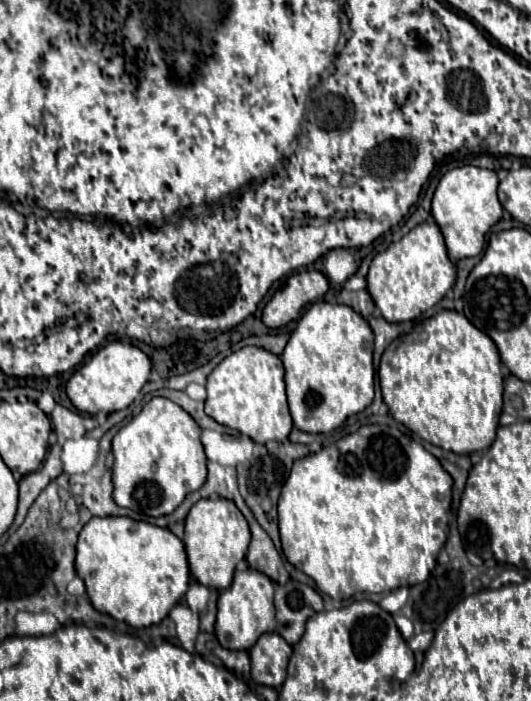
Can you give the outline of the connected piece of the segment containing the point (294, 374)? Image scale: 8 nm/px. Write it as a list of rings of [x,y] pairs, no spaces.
[[[315,302],[289,336],[281,356],[293,424],[301,432],[323,434],[373,402],[373,334],[367,322],[349,306]]]

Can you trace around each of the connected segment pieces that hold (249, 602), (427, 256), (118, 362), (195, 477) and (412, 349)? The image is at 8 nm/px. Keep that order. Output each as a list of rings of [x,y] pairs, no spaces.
[[[237,570],[233,584],[219,594],[215,636],[227,650],[251,650],[257,638],[265,632],[275,632],[275,606],[273,606],[273,582],[257,570]]]
[[[433,220],[415,226],[399,242],[391,244],[385,252],[377,254],[369,266],[367,292],[383,318],[391,324],[415,320],[419,314],[435,306],[445,292],[455,284],[455,266],[447,258],[443,236]]]
[[[113,340],[101,346],[97,352],[93,352],[87,358],[87,362],[73,372],[73,376],[67,382],[67,396],[79,412],[91,416],[99,412],[111,414],[115,410],[127,408],[135,400],[143,384],[149,380],[149,372],[151,372],[151,362],[147,354],[143,354],[137,346]]]
[[[151,398],[111,442],[115,458],[111,466],[115,504],[153,518],[171,514],[189,492],[205,484],[207,456],[199,438],[201,428],[181,406],[169,398]]]
[[[443,310],[427,319],[419,328],[391,342],[391,346],[387,346],[381,356],[379,384],[383,402],[387,404],[391,416],[421,440],[427,440],[455,454],[485,450],[495,440],[504,390],[499,350],[487,334],[477,330],[463,314],[455,310]]]

